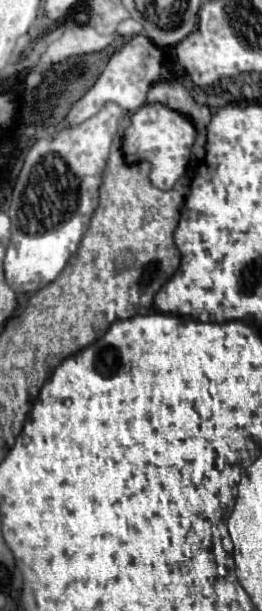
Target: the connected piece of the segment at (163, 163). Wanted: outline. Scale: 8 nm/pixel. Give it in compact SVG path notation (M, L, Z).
M149 103L131 115L131 125L123 133L121 151L127 163L149 161L153 165L151 183L157 189L171 189L187 169L195 137L195 123L187 115L181 115L179 111L173 111L163 103Z

